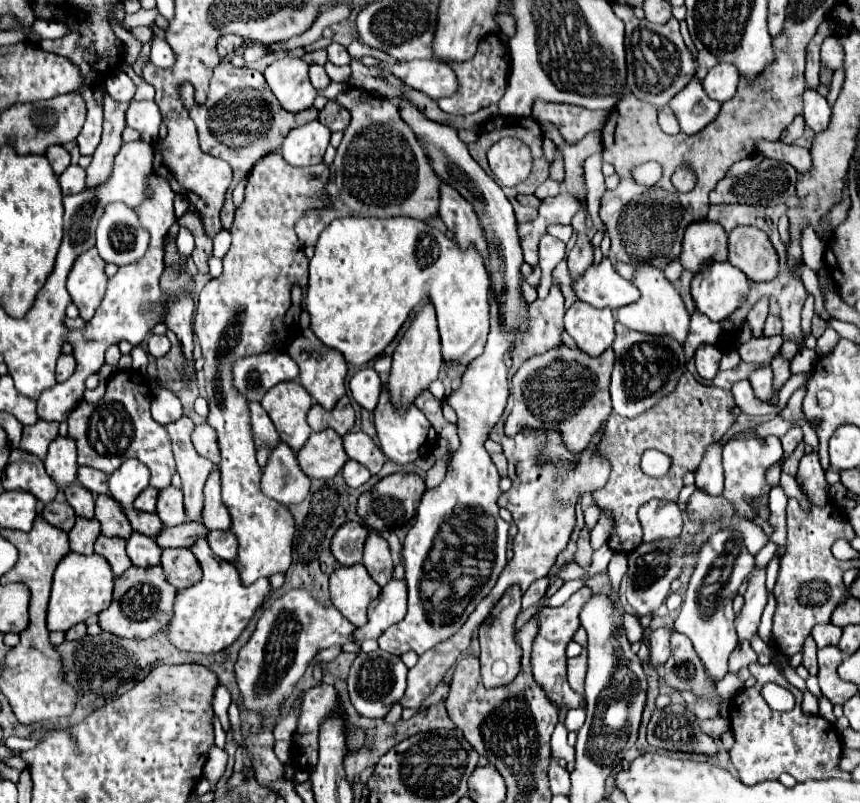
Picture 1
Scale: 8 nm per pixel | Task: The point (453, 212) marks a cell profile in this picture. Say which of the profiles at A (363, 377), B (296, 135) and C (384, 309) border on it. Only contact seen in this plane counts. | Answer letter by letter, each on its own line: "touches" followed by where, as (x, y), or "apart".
A: apart
B: apart
C: touches (469, 246)

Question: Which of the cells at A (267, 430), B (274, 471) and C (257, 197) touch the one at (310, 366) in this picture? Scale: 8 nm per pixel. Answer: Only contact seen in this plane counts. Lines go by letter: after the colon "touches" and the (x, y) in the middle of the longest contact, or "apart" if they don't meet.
A: apart
B: apart
C: touches (292, 339)

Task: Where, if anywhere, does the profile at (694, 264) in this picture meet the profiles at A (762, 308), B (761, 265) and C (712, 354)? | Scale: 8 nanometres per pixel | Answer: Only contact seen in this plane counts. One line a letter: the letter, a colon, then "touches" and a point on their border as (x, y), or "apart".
A: apart
B: touches (727, 247)
C: apart

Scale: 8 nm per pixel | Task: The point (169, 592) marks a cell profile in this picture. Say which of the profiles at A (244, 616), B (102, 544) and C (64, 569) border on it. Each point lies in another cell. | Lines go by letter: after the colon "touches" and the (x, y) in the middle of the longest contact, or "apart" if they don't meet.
A: touches (173, 609)
B: touches (124, 571)
C: touches (111, 598)

